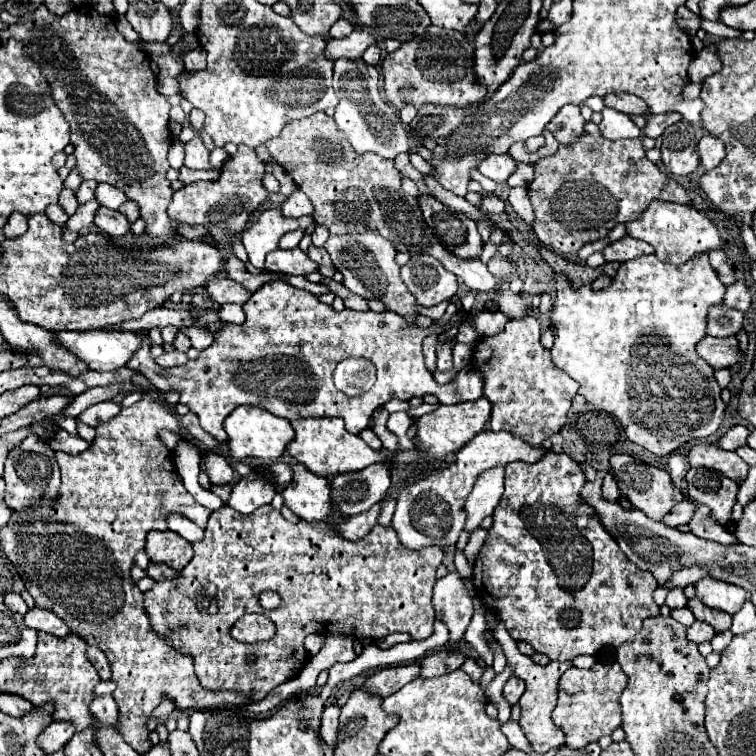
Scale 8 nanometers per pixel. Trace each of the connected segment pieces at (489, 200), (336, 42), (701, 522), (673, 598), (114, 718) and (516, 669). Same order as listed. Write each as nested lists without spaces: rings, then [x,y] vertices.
[[[492,193],[492,195],[484,195],[484,199],[482,199],[482,207],[480,207],[480,211],[482,213],[504,213],[504,201],[496,195],[496,193]]]
[[[354,29],[348,37],[330,39],[324,53],[328,59],[340,59],[340,57],[358,59],[370,45],[376,45],[376,37],[366,29]]]
[[[696,505],[696,513],[694,513],[694,517],[692,517],[692,521],[690,521],[688,525],[690,525],[690,531],[692,531],[696,537],[710,539],[710,541],[716,541],[716,543],[720,543],[720,545],[738,543],[738,539],[736,539],[726,527],[722,527],[720,523],[716,523],[716,521],[710,517],[708,507],[704,507],[704,505]]]
[[[670,589],[668,591],[668,597],[666,597],[666,605],[670,607],[670,609],[680,609],[680,607],[686,607],[686,597],[684,597],[684,593],[682,593],[682,589]]]
[[[111,694],[96,697],[90,705],[90,711],[100,725],[110,725],[114,729],[118,727],[118,707]]]
[[[500,620],[497,621],[493,634],[494,639],[500,641],[500,645],[502,645],[502,651],[504,651],[506,659],[508,659],[508,665],[512,667],[512,673],[526,683],[526,691],[524,691],[524,695],[522,695],[522,699],[520,699],[520,709],[522,709],[520,727],[522,727],[522,731],[526,733],[526,737],[528,737],[530,745],[532,745],[532,749],[542,755],[542,753],[546,753],[546,751],[550,751],[550,749],[562,747],[562,745],[566,743],[566,735],[564,735],[564,731],[562,731],[560,727],[554,725],[550,713],[552,713],[552,709],[556,707],[558,681],[560,681],[562,673],[564,673],[568,667],[572,667],[572,663],[570,663],[570,661],[550,661],[550,663],[544,665],[544,667],[536,665],[530,657],[526,657],[526,655],[522,655],[522,653],[518,651],[516,641],[510,637],[510,634],[504,627],[504,623]]]

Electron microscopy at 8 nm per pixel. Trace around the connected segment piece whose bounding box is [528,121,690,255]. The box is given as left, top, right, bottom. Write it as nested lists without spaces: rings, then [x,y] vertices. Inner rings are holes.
[[[592,121],[586,129],[588,135],[574,145],[564,145],[558,153],[540,159],[534,165],[536,179],[528,187],[536,215],[532,229],[546,249],[560,255],[576,253],[584,243],[608,235],[616,223],[638,219],[654,199],[690,203],[684,187],[646,159],[640,139],[608,141]]]

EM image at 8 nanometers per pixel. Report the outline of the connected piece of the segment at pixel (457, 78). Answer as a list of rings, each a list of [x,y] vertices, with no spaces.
[[[434,25],[428,27],[426,35],[420,35],[390,53],[382,61],[382,77],[386,99],[398,109],[404,105],[422,107],[426,103],[468,107],[480,103],[488,93],[474,75],[474,43],[464,33]]]

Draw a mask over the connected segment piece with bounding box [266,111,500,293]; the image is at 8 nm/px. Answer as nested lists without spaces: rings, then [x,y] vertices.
[[[320,111],[306,119],[288,123],[280,137],[266,143],[266,149],[272,159],[294,179],[298,189],[310,197],[314,205],[314,221],[328,227],[332,235],[354,231],[364,233],[374,229],[382,237],[390,239],[398,251],[410,255],[428,253],[436,257],[472,291],[494,293],[498,289],[500,279],[496,279],[480,259],[456,259],[448,249],[444,249],[434,231],[424,223],[418,197],[402,191],[402,173],[394,167],[394,161],[376,153],[356,153],[348,139],[344,139],[344,133],[336,127],[334,119],[326,113]]]

